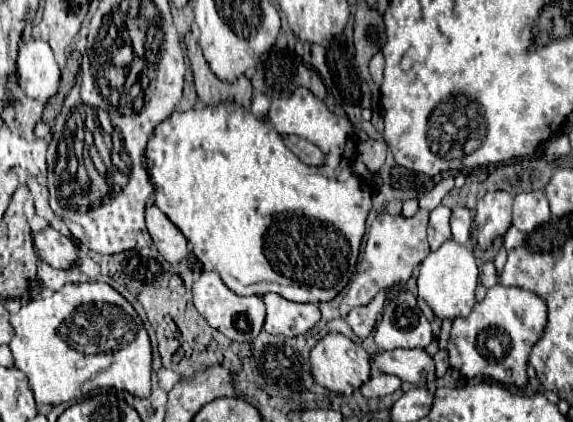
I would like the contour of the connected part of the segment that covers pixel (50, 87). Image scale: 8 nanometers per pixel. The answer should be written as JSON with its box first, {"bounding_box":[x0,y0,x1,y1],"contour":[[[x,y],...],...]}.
{"bounding_box":[17,40,61,102],"contour":[[[25,40],[19,48],[17,74],[21,90],[35,100],[47,102],[59,90],[61,70],[55,62],[51,46],[43,40]]]}

